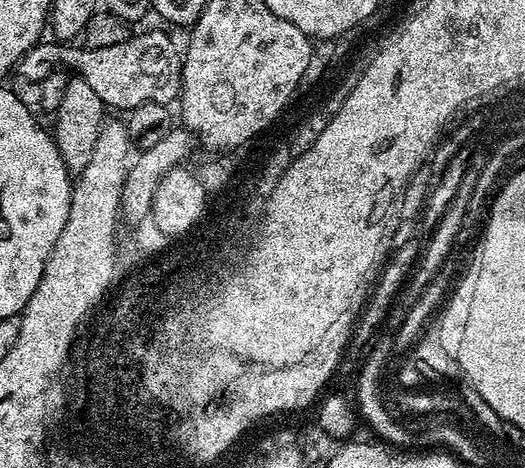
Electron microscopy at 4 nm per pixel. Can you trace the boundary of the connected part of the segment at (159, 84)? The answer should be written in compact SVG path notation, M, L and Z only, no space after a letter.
M140 32L129 35L117 45L89 49L72 42L41 42L31 48L20 59L16 72L23 81L39 82L52 71L52 66L71 70L94 89L109 109L129 112L153 100L159 104L171 105L179 97L182 79L182 52L164 32Z

